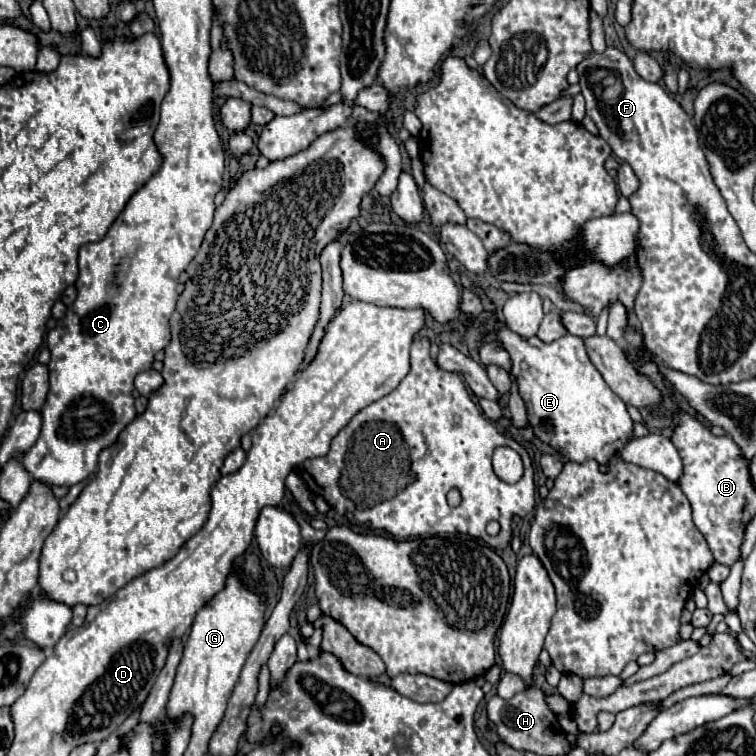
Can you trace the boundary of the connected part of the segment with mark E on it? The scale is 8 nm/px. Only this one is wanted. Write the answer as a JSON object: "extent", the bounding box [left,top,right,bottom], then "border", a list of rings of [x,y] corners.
{"extent":[486,325,634,471],"border":[[[506,325],[500,333],[490,333],[486,337],[486,341],[494,341],[494,339],[500,339],[504,349],[510,353],[512,373],[518,381],[520,395],[526,403],[528,423],[534,429],[534,435],[542,443],[556,449],[568,461],[584,463],[584,461],[594,459],[598,461],[600,471],[608,471],[610,459],[614,459],[616,453],[634,437],[634,421],[630,419],[624,401],[608,387],[600,371],[588,359],[584,339],[574,337],[574,335],[564,335],[552,343],[542,343],[538,337],[530,337],[524,341],[522,337],[512,333]]]}

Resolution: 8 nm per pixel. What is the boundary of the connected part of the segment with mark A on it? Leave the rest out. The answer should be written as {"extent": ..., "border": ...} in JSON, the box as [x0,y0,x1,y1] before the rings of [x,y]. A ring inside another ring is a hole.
{"extent":[294,337,536,549],"border":[[[426,337],[416,339],[410,349],[410,373],[402,379],[402,383],[386,397],[360,409],[350,419],[350,423],[332,439],[330,451],[324,457],[306,459],[294,471],[304,479],[310,493],[324,497],[328,505],[336,509],[340,515],[348,517],[350,523],[356,521],[358,525],[368,525],[370,529],[382,529],[400,539],[466,533],[470,537],[486,541],[494,549],[506,549],[512,537],[512,529],[510,529],[512,517],[514,515],[526,517],[534,509],[536,489],[534,489],[534,471],[532,471],[530,457],[522,445],[498,433],[496,427],[486,417],[482,417],[478,405],[470,399],[462,383],[462,377],[458,373],[448,373],[440,369],[436,363],[432,363],[428,351],[430,351],[430,341]],[[500,445],[512,447],[524,461],[524,475],[514,485],[504,483],[500,477],[496,477],[492,469],[492,453]],[[452,487],[458,487],[462,493],[462,503],[458,507],[450,507],[446,503],[446,493]],[[492,519],[496,519],[502,527],[496,537],[486,535],[486,525]]]}

